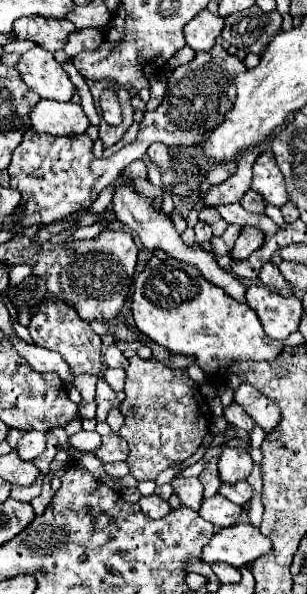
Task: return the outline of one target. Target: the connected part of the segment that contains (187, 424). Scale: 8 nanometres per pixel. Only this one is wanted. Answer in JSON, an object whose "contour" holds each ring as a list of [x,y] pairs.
{"contour":[[[130,357],[126,369],[126,399],[120,405],[124,425],[120,437],[128,443],[128,465],[138,481],[156,479],[170,463],[184,461],[196,453],[204,435],[204,399],[198,385],[182,369],[170,369],[152,359]]]}

